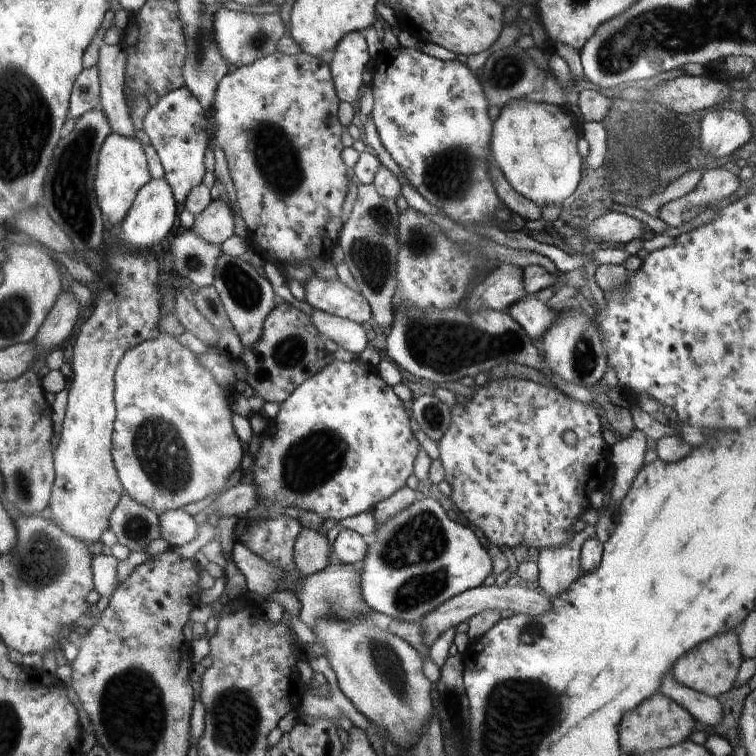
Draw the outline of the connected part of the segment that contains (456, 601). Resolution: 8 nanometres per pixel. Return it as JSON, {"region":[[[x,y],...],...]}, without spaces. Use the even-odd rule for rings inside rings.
{"region":[[[482,584],[482,586],[466,590],[462,594],[450,598],[450,600],[438,606],[438,608],[434,608],[428,616],[422,618],[421,622],[422,626],[424,626],[422,638],[424,638],[424,644],[428,648],[431,648],[440,634],[444,634],[450,628],[457,628],[460,623],[468,621],[482,610],[498,610],[498,612],[511,610],[514,614],[523,613],[524,615],[538,616],[538,614],[546,614],[550,610],[550,597],[546,598],[544,594],[540,594],[540,592],[527,587],[498,587],[497,584],[493,584],[492,586],[484,586]]]}

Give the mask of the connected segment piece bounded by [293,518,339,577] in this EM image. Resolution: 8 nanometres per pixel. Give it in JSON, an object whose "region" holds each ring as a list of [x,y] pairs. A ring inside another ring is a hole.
{"region":[[[327,518],[324,519],[320,530],[300,528],[300,534],[298,534],[293,546],[293,558],[296,570],[303,577],[325,570],[326,566],[332,562],[327,532],[337,524],[339,521]]]}

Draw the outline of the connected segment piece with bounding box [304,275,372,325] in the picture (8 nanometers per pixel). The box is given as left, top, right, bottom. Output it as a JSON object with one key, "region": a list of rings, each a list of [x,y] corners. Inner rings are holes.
{"region":[[[320,276],[308,278],[305,302],[330,315],[352,320],[356,324],[369,322],[372,314],[366,298],[359,290],[352,290],[340,280],[324,280]]]}

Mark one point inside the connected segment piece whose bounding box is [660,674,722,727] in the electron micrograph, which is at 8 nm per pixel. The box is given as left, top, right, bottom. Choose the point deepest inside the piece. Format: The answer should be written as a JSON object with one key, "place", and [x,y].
{"place":[707,710]}

